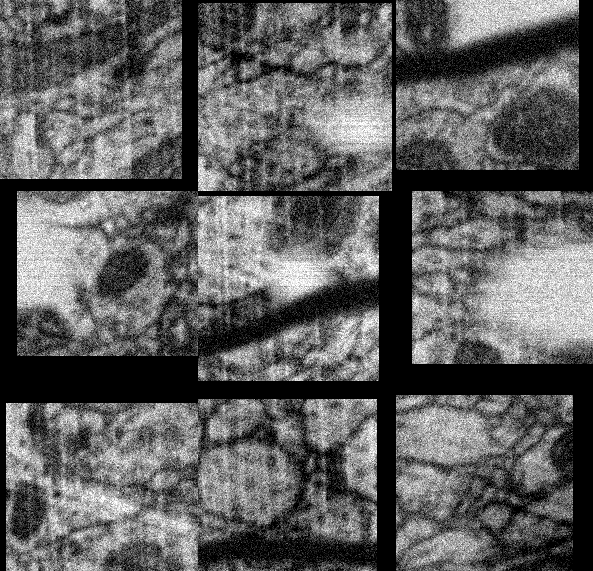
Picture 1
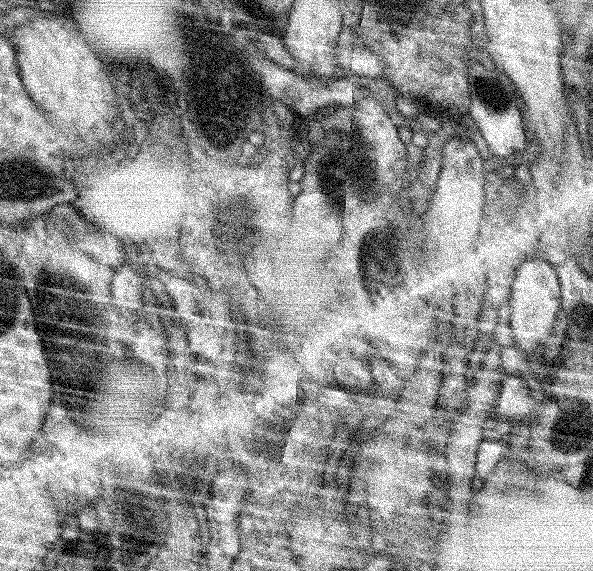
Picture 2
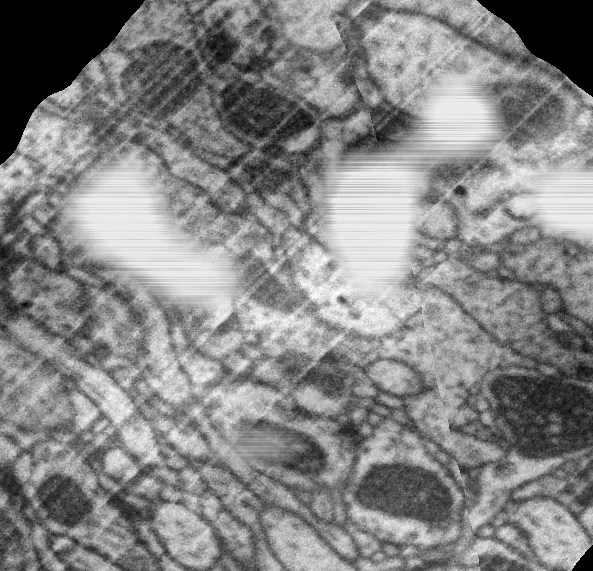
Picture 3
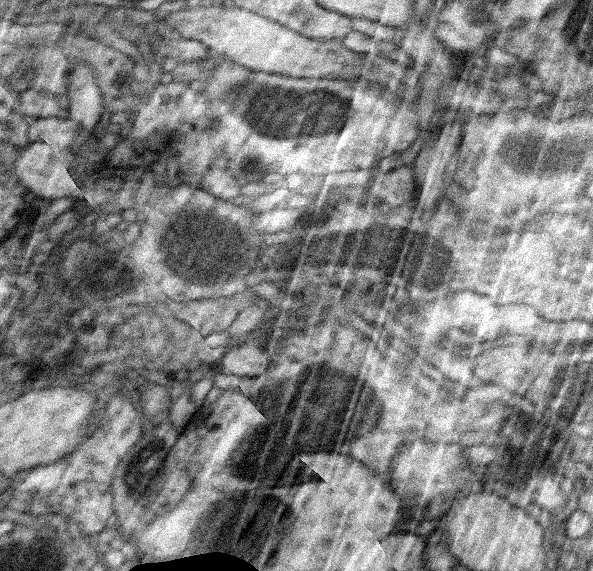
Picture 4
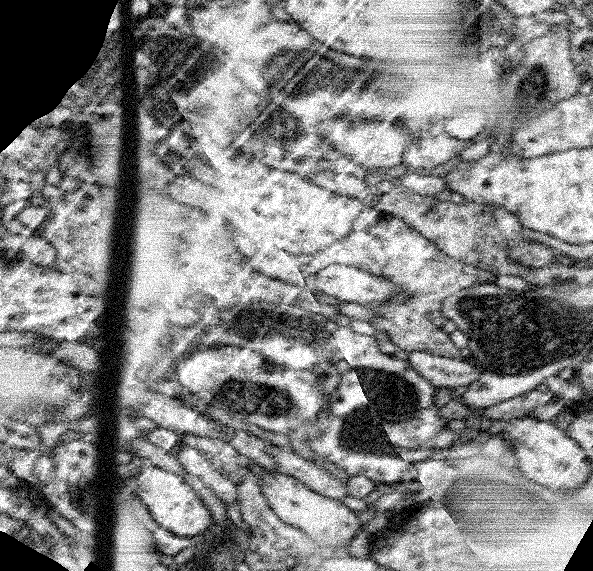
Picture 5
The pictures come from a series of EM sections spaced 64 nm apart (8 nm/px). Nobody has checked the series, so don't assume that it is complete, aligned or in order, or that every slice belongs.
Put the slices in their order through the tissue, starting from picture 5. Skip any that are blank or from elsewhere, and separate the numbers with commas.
5, 3, 2, 1, 4

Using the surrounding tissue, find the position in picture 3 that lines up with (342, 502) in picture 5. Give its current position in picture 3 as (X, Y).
(347, 558)

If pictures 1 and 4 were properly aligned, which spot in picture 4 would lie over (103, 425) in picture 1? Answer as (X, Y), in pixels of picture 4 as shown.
(588, 183)

